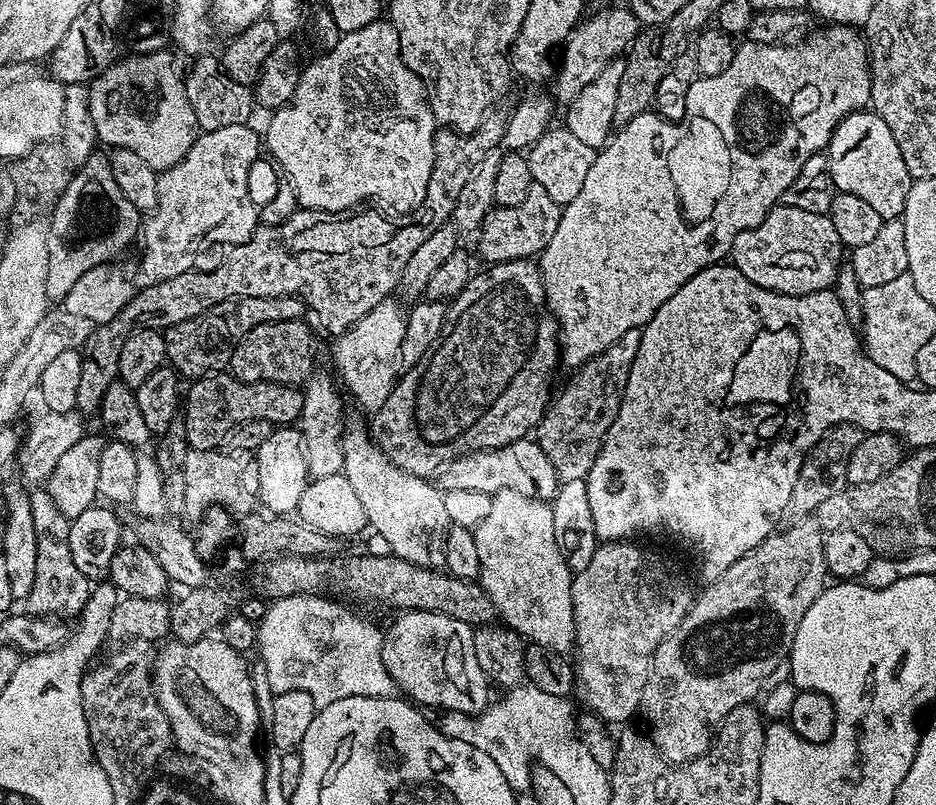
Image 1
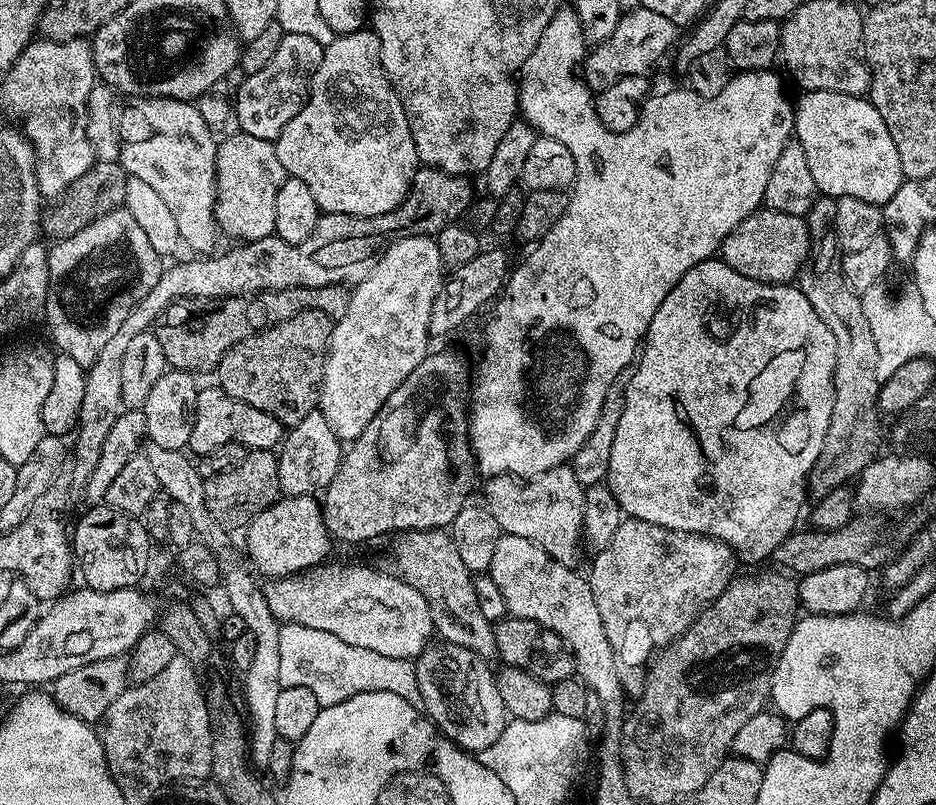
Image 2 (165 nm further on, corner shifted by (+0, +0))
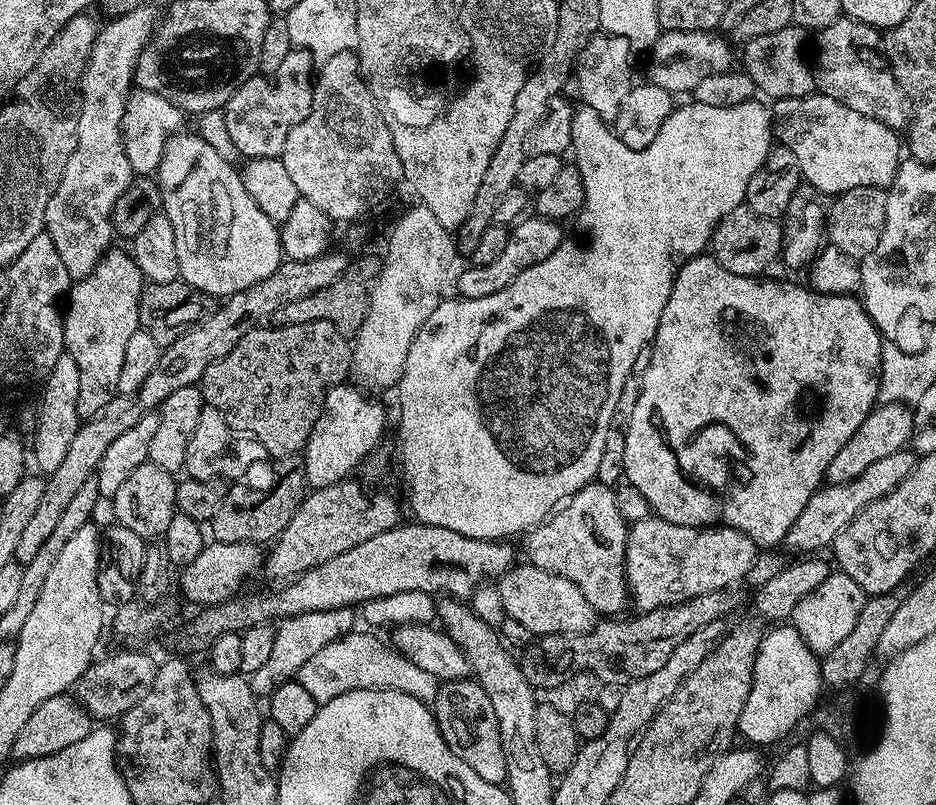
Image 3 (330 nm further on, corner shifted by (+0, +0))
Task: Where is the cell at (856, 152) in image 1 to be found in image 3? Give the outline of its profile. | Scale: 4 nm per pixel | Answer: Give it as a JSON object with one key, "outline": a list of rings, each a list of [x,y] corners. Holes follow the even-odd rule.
{"outline":[[[823,94],[775,101],[770,108],[775,139],[798,158],[803,183],[835,198],[858,186],[887,189],[902,159],[902,140],[893,129]]]}

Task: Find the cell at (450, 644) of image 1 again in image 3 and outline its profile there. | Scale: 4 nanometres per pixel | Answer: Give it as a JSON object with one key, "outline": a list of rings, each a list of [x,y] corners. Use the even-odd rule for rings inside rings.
{"outline":[[[472,678],[445,680],[437,690],[436,699],[432,701],[430,707],[446,746],[450,746],[450,750],[454,750],[454,754],[458,754],[458,758],[462,758],[462,762],[466,762],[466,766],[470,766],[470,770],[478,774],[478,778],[486,778],[486,782],[491,784],[503,785],[508,778],[506,758],[502,750],[502,738],[498,734],[498,718],[494,718],[494,706],[490,706],[490,698],[486,698],[486,690],[482,690],[482,686]]]}

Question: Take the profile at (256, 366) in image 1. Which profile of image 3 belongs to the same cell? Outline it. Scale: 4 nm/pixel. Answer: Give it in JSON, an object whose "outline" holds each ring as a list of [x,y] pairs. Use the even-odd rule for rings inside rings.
{"outline":[[[302,322],[301,324],[278,324],[275,326],[261,326],[247,332],[243,338],[221,360],[216,360],[206,371],[199,382],[199,389],[204,396],[207,407],[218,410],[222,418],[236,432],[243,432],[246,436],[253,436],[258,442],[262,442],[265,453],[269,457],[292,458],[303,453],[304,443],[310,438],[310,430],[314,430],[314,422],[318,422],[318,414],[324,405],[326,394],[335,384],[345,383],[349,379],[352,370],[352,344],[345,333],[339,332],[330,322]]]}

